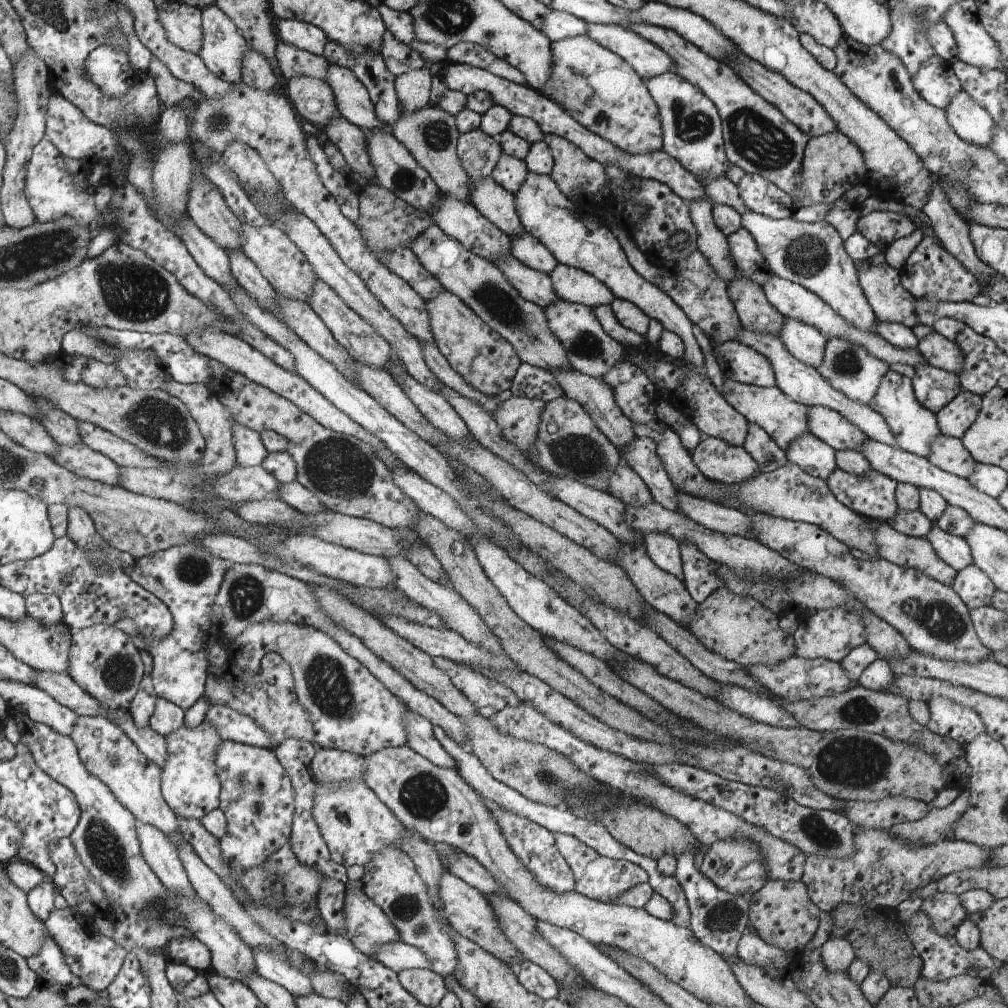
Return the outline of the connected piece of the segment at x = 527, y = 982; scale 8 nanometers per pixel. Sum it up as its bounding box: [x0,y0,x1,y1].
[516,960,559,1000]

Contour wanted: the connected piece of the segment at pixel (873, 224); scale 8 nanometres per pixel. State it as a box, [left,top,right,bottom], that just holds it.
[856,210,918,252]

